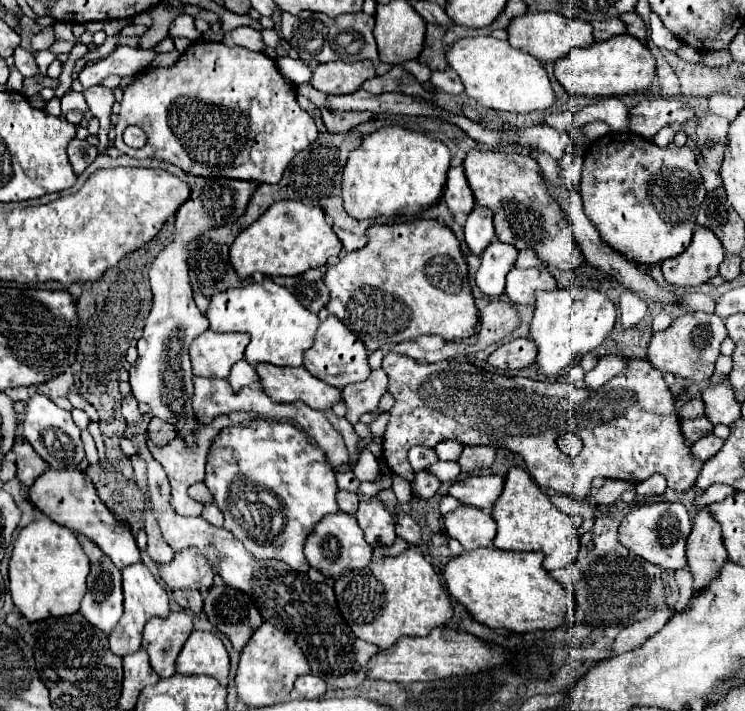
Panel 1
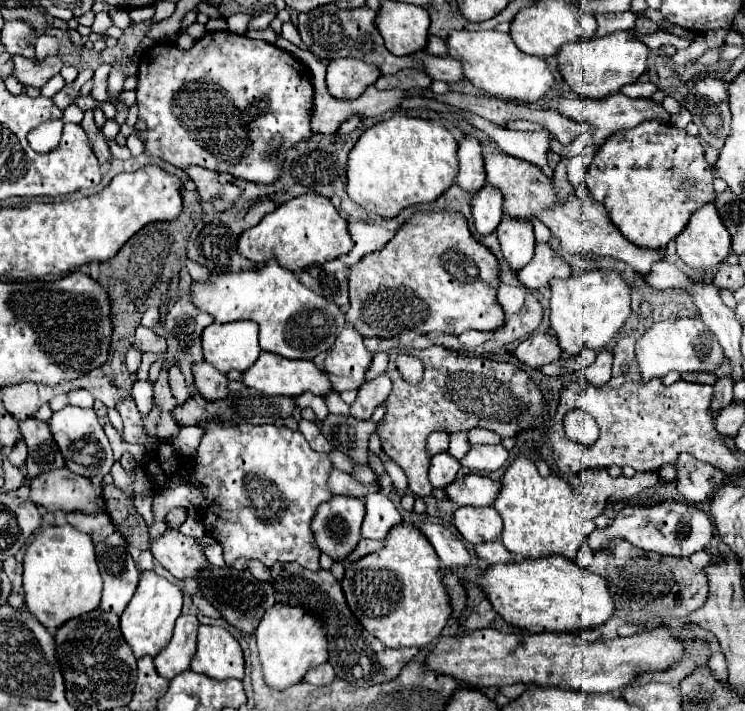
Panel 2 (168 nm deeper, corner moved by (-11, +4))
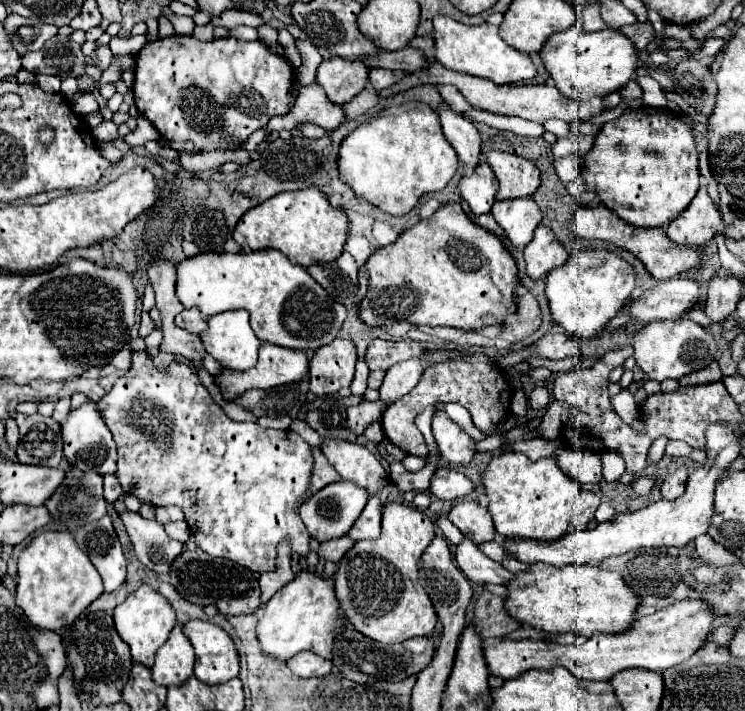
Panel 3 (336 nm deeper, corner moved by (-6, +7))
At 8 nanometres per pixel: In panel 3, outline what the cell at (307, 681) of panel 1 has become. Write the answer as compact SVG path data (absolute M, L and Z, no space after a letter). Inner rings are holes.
M300 652L296 658L290 658L290 662L286 662L286 664L300 678L326 676L326 674L330 674L330 668L332 668L330 660L326 660L314 652Z

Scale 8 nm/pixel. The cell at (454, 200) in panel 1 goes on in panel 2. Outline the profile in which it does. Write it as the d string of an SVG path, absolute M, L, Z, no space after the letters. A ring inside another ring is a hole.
M463 137L459 141L459 173L455 185L467 193L477 193L485 185L485 169L481 157L481 145L475 137Z

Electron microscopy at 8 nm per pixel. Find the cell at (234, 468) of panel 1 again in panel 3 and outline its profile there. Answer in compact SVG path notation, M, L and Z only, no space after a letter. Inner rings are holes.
M132 352L132 366L130 370L120 376L114 384L114 388L98 402L98 412L104 420L104 424L108 426L108 430L112 432L116 444L118 444L118 470L116 470L116 478L122 484L122 490L136 496L142 504L152 504L152 506L180 506L184 510L184 520L190 526L190 534L196 540L196 546L200 550L204 550L210 556L218 556L218 558L226 558L232 560L236 564L242 564L244 568L252 570L252 572L274 572L276 568L276 546L280 540L290 538L292 542L292 552L306 556L308 554L308 540L310 534L306 530L306 526L302 524L298 512L296 512L296 502L306 496L308 484L310 484L310 476L312 476L312 452L310 446L292 430L274 430L274 428L262 428L256 422L234 422L226 416L226 412L212 400L210 392L202 386L198 374L188 366L188 364L180 364L174 362L168 368L156 368L152 364L152 358L146 352Z

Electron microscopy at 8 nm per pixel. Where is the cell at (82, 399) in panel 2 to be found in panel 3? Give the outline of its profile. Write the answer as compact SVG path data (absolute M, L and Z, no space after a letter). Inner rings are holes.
M62 398L62 400L56 402L56 408L54 408L52 418L58 420L58 422L64 422L66 416L68 416L68 412L70 412L70 398Z

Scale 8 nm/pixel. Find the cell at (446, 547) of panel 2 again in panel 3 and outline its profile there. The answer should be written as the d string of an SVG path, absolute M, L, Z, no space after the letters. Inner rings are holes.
M464 540L456 548L456 562L468 580L474 584L508 584L514 574L502 568L498 562L490 560L472 540Z

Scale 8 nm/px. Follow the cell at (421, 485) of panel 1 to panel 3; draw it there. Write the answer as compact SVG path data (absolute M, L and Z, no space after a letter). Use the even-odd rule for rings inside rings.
M438 410L432 418L432 432L440 450L440 458L450 464L470 464L474 450L474 440L448 418L444 410Z

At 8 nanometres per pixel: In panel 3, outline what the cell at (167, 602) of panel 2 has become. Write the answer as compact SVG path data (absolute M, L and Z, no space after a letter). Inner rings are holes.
M142 584L136 592L132 592L122 604L114 608L114 626L120 638L130 646L132 662L152 668L158 648L168 640L172 628L176 626L176 614L162 594L158 594L148 584Z

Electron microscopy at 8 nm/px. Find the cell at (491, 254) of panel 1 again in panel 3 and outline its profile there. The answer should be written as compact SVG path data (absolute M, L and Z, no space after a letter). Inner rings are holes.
M532 198L496 202L492 206L492 214L516 248L524 248L532 240L534 230L542 220L542 212Z

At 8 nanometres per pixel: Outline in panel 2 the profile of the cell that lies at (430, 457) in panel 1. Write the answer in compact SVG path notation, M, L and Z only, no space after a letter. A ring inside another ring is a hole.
M463 431L463 433L453 433L453 435L451 435L451 445L449 445L451 457L461 459L469 449L471 449L471 445L467 443L467 431Z

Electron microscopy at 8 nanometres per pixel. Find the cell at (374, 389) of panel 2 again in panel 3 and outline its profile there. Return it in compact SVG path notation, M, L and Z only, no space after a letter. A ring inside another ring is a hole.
M366 400L358 406L350 406L348 408L348 426L350 426L350 430L354 430L356 436L362 436L366 426L382 416L382 410L386 410L386 404L382 400L376 400L376 402Z

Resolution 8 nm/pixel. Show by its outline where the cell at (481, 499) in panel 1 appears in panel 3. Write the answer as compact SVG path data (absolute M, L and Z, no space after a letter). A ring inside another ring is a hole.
M438 468L430 480L428 490L440 500L454 500L454 498L468 496L474 490L474 484L458 470Z

